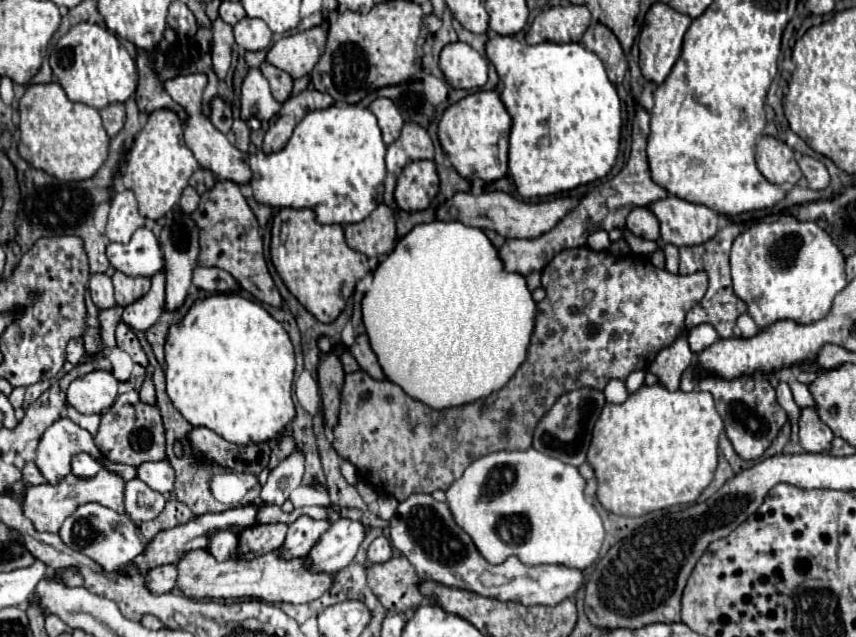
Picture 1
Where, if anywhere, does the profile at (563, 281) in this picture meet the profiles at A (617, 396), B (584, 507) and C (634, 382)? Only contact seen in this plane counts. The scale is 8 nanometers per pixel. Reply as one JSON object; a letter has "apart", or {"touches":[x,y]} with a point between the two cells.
{"A":{"touches":[610,380]},"B":{"touches":[483,456]},"C":{"touches":[633,372]}}

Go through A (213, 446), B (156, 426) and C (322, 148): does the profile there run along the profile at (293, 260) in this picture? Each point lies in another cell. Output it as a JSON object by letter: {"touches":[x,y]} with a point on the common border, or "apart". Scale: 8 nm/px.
{"A":"apart","B":"apart","C":{"touches":[313,211]}}

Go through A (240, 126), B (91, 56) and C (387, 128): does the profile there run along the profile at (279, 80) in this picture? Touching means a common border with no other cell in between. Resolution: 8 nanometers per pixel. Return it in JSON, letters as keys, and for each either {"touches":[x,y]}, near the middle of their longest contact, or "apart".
{"A":"apart","B":"apart","C":"apart"}

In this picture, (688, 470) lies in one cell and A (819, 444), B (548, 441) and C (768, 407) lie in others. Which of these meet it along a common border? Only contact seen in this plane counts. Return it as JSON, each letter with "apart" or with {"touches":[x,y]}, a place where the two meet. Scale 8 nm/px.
{"A":"apart","B":{"touches":[592,431]},"C":{"touches":[714,404]}}

